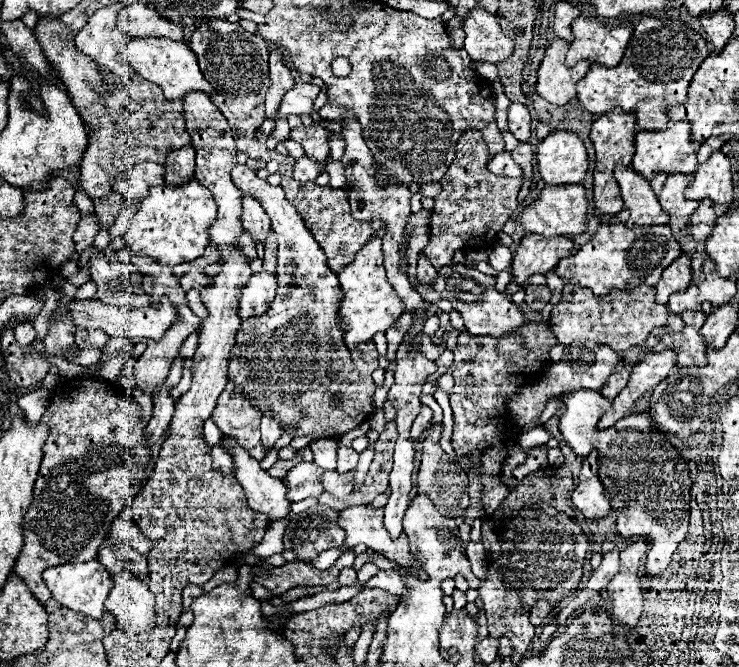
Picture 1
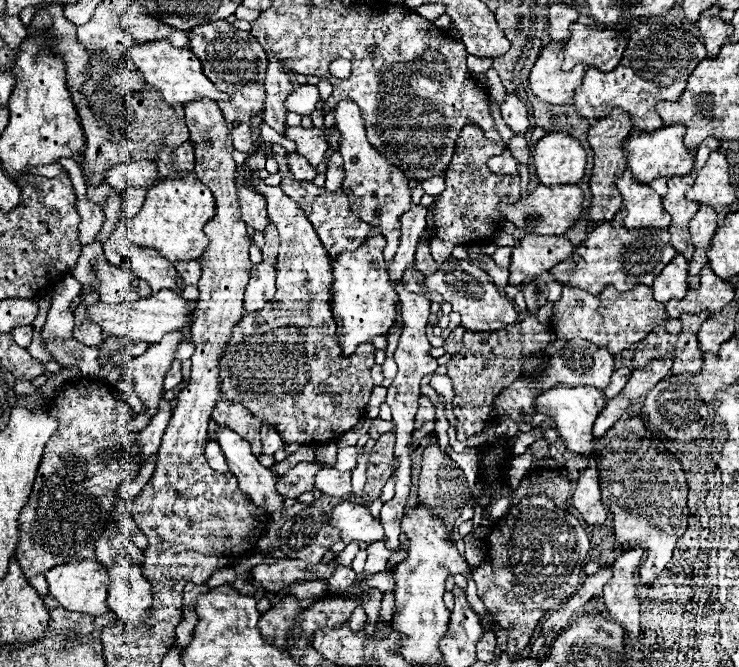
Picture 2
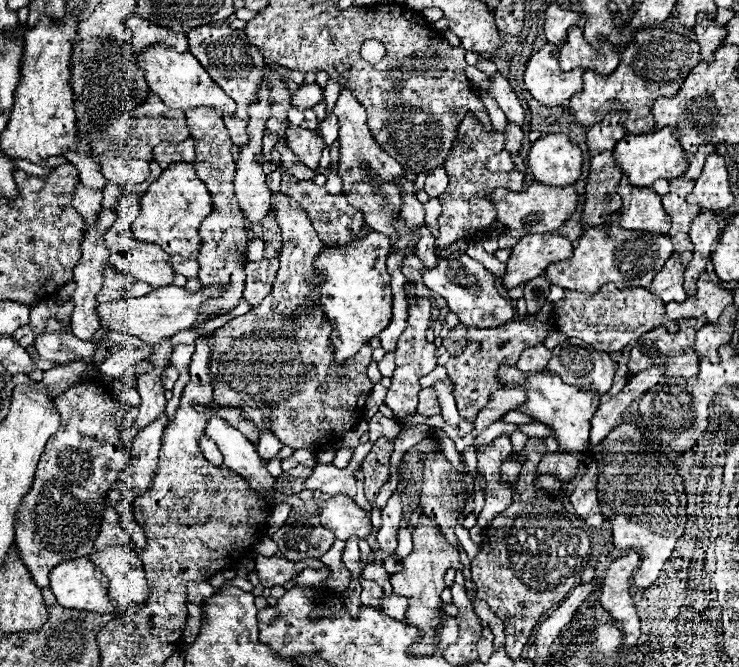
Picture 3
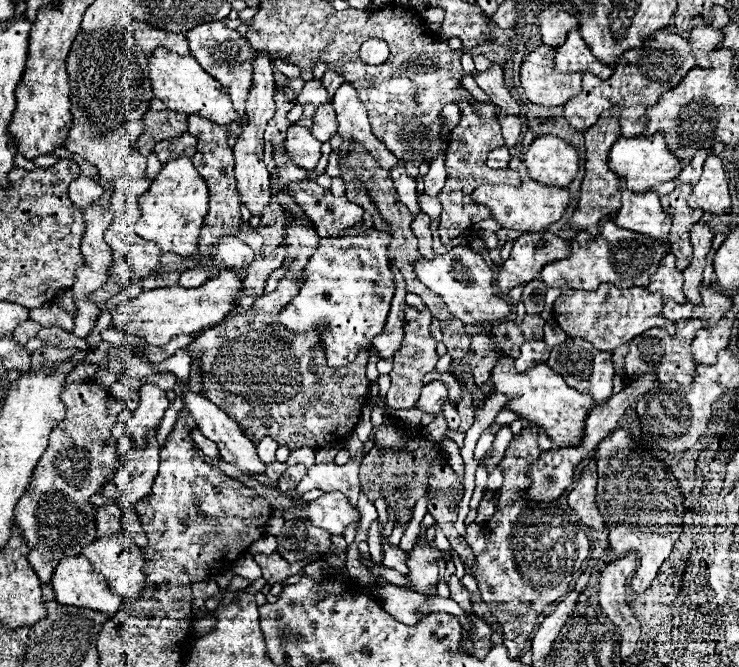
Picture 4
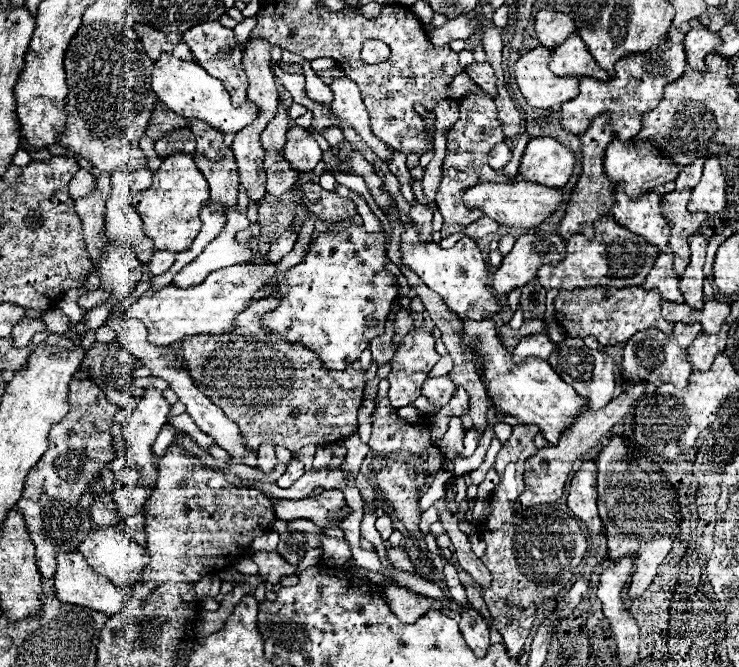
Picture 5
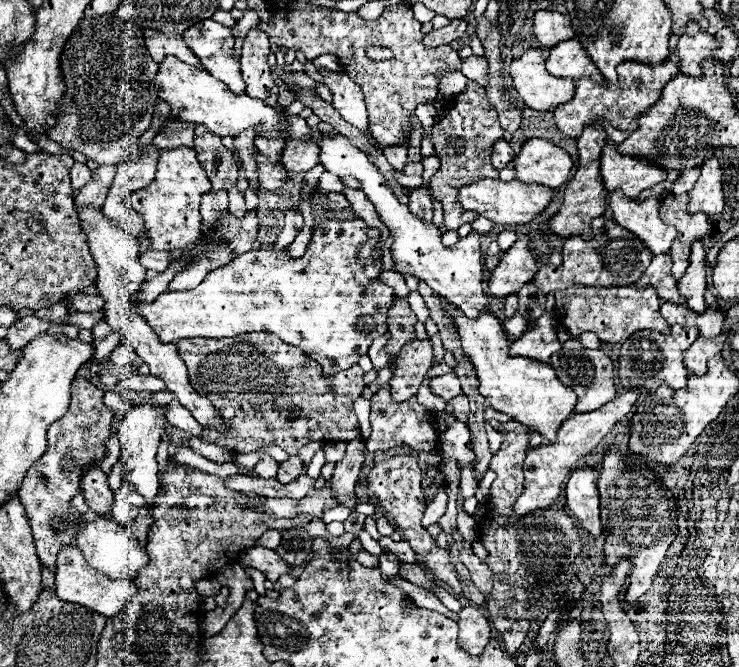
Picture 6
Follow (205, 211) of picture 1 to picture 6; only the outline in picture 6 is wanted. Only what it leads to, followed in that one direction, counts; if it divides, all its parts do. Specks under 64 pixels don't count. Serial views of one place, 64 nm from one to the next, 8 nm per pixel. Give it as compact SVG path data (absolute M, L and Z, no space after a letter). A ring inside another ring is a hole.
M176 148L176 150L162 150L160 152L160 160L158 160L158 170L156 170L156 178L150 186L132 192L130 194L130 206L136 208L140 212L140 216L144 218L144 226L146 226L146 236L152 240L150 248L152 250L184 250L188 248L188 244L194 244L200 238L200 198L210 192L210 180L206 178L204 168L200 166L200 162L196 160L196 152L190 148Z

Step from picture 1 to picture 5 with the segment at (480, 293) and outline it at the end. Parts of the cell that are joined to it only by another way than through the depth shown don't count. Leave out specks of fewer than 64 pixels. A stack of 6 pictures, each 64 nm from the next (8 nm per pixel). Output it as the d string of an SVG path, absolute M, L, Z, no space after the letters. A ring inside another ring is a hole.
M406 224L402 232L402 264L414 270L430 290L438 292L448 308L462 320L484 320L504 312L504 306L488 288L488 266L484 262L484 256L478 250L476 242L468 236L456 242L450 250L444 250L432 242L422 244L418 240L414 224Z

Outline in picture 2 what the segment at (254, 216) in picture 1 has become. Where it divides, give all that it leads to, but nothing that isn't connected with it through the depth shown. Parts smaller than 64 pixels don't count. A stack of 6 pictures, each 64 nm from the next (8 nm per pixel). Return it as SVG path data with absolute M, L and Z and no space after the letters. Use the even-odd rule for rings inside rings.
M238 186L238 198L240 198L240 208L242 208L242 220L246 222L246 226L256 232L264 232L268 226L264 196L256 194L254 190L246 186Z

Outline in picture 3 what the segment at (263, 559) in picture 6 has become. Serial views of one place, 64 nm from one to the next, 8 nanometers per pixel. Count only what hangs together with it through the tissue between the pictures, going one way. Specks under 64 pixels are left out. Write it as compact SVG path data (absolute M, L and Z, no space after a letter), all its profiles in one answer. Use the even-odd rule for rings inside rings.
M256 556L256 572L260 578L260 584L264 588L272 586L284 586L288 584L294 576L298 576L304 568L314 568L320 570L324 564L320 560L306 559L298 562L290 562L278 556L266 558L266 556Z

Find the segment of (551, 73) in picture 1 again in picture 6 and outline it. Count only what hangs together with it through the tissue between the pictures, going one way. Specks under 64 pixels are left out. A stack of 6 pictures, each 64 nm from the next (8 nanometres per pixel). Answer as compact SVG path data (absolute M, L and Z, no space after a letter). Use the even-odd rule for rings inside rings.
M530 48L530 50L526 50L526 54L516 58L510 66L510 74L514 78L514 86L516 86L518 94L522 96L526 106L530 106L534 110L552 110L556 106L572 100L574 92L576 92L576 84L572 78L554 78L552 74L546 72L546 68L544 68L546 58L548 58L548 50Z

